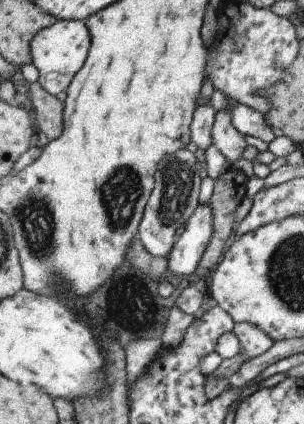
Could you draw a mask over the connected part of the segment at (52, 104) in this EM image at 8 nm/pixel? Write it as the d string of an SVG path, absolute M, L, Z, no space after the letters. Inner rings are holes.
M39 82L29 85L29 103L34 109L35 118L39 129L45 134L48 140L58 139L64 133L64 103L55 95L46 91L46 88Z

